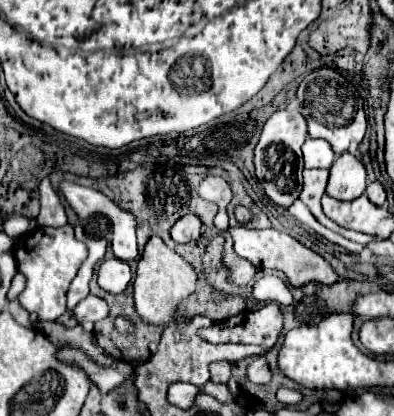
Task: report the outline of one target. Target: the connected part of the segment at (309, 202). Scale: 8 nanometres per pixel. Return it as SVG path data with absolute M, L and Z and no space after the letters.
M304 170L304 184L302 184L302 192L300 192L300 200L310 208L310 212L314 214L314 218L326 226L328 230L348 238L348 240L354 240L358 244L368 244L372 242L374 238L372 236L366 236L366 234L360 234L360 232L354 232L354 230L346 230L342 226L338 226L336 222L332 222L324 212L322 212L322 206L320 206L320 198L326 190L326 180L328 180L328 170Z

